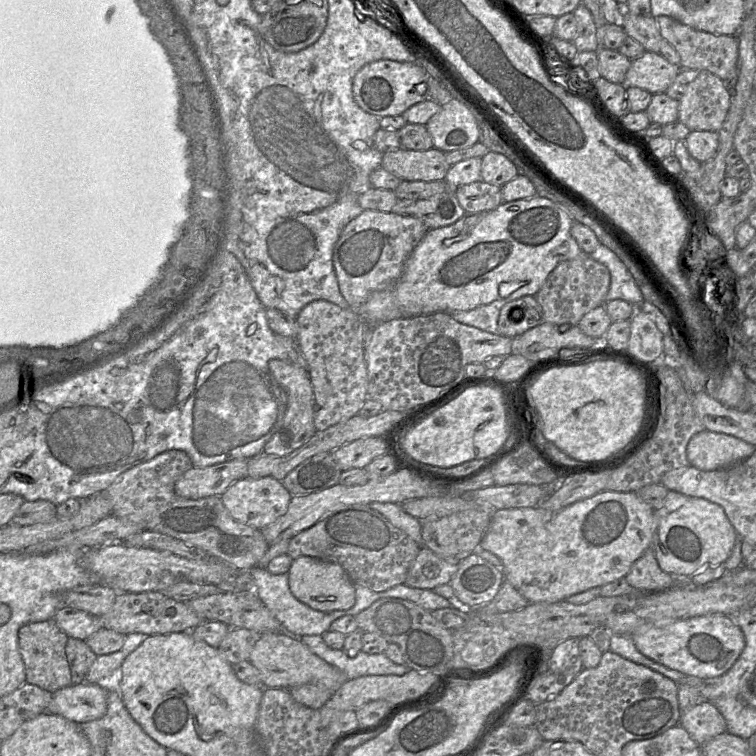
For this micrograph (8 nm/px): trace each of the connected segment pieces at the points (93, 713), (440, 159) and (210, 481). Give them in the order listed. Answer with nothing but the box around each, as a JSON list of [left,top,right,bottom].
[[47,684,107,725],[381,147,451,182],[175,459,248,499]]

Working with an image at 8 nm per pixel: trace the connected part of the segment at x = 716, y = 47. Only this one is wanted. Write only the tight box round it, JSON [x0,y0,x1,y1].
[656,16,739,95]

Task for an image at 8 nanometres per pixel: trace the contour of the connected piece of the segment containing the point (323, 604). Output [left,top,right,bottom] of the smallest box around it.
[288,556,355,612]

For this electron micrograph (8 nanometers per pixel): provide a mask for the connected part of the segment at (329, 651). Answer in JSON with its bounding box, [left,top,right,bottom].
[300,635,410,679]

